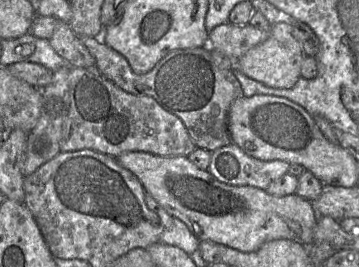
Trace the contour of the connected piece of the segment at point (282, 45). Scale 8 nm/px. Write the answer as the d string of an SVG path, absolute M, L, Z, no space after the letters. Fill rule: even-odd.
M284 18L270 26L270 36L263 43L251 48L237 61L234 68L239 69L243 74L251 79L265 84L271 88L290 89L301 77L301 67L305 54L300 43L292 34L291 20Z

